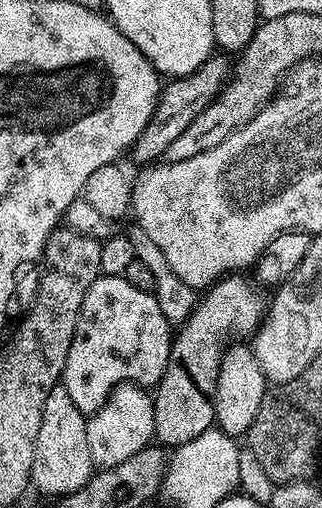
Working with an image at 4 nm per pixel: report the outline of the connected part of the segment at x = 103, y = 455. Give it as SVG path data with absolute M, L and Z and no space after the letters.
M119 384L107 402L93 416L87 417L86 442L97 469L114 468L153 443L156 427L152 402L153 397L139 384Z

